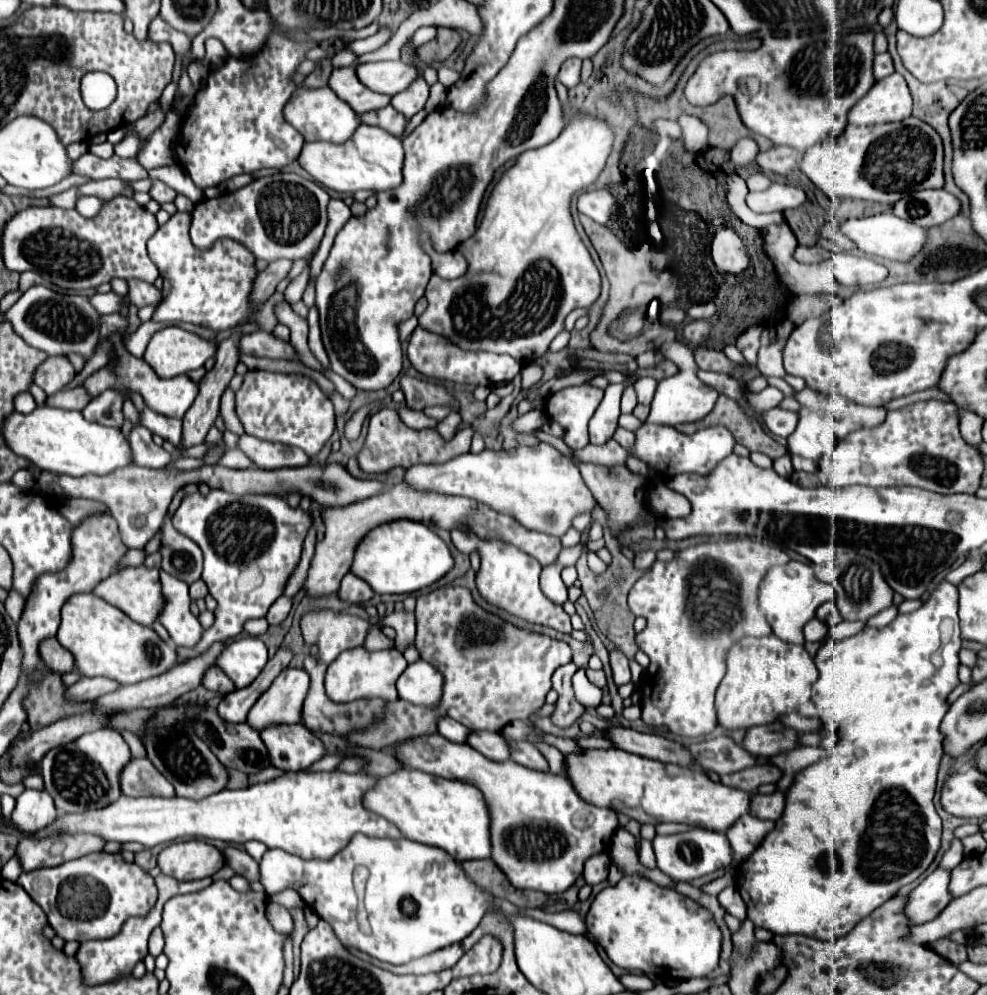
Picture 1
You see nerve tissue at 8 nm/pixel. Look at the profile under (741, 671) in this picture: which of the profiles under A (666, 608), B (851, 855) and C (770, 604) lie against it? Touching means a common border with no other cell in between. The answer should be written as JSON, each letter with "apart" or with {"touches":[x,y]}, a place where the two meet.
{"A":{"touches":[725,667]},"B":{"touches":[817,673]},"C":{"touches":[785,640]}}

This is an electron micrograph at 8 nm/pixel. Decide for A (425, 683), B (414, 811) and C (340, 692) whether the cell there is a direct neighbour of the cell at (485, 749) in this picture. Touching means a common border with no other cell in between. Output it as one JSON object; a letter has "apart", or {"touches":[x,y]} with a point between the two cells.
{"A":"apart","B":"apart","C":"apart"}

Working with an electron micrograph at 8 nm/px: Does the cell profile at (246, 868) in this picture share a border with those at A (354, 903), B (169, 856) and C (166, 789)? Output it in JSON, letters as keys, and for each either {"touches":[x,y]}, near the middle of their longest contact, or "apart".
{"A":{"touches":[259,871]},"B":{"touches":[224,857]},"C":"apart"}

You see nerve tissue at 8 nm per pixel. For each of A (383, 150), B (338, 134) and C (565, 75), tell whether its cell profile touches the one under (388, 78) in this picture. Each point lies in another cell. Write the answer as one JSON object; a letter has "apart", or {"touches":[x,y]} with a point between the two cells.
{"A":"apart","B":"apart","C":"apart"}

